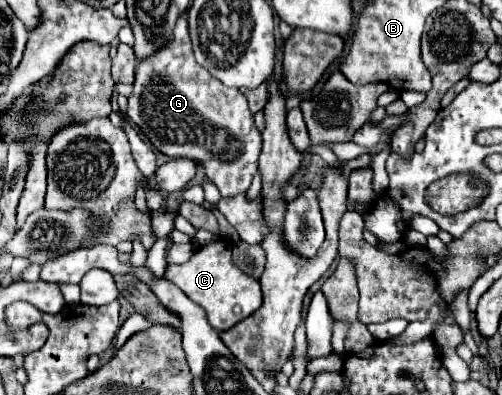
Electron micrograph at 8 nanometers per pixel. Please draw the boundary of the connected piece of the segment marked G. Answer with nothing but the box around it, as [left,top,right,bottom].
[127,16,261,196]

